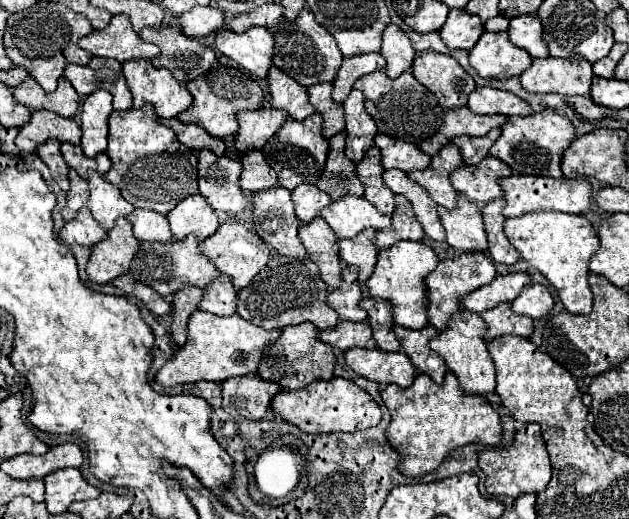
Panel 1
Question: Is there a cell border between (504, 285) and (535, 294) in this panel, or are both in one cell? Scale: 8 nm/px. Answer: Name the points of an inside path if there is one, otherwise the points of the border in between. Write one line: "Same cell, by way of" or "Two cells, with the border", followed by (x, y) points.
Two cells, with the border (511, 303), (515, 301), (515, 298), (519, 297), (519, 294), (523, 293), (523, 290), (526, 289), (526, 287), (529, 286), (529, 284), (533, 283)

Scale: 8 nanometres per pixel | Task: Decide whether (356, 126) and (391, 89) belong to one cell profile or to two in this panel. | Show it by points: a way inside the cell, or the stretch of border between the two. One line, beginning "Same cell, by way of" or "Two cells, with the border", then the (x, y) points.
Two cells, with the border (354, 89), (360, 90), (365, 94), (365, 108), (375, 121), (378, 133)

